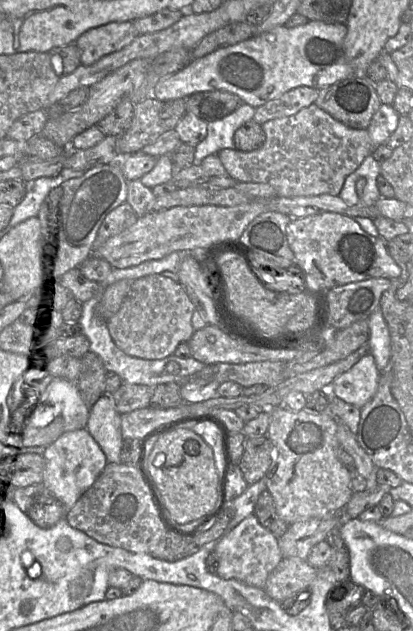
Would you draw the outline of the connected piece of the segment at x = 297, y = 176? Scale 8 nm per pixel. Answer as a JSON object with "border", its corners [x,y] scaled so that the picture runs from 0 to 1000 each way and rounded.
{"border":[[[760,163],[722,179],[651,190],[632,198],[642,225],[622,238],[588,241],[574,236],[538,236],[525,244],[552,277],[574,288],[644,290],[668,301],[676,312],[821,309],[838,281],[860,271],[906,238],[886,204],[852,204],[811,190]]]}

